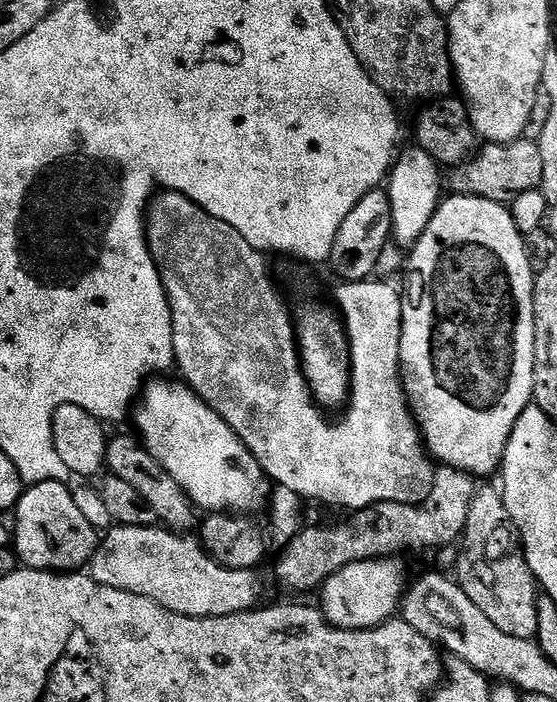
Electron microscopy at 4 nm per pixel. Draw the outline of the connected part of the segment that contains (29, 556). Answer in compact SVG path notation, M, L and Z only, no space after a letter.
M51 480L21 491L14 509L14 551L23 567L57 574L72 574L89 567L98 532L75 506L73 489L66 485L64 480Z

